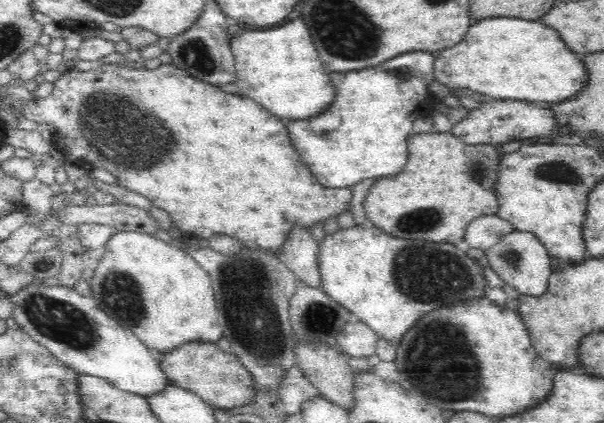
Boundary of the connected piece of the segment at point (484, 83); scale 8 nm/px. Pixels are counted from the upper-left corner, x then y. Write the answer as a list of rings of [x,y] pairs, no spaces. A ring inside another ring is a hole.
[[[512,16],[473,20],[458,44],[434,53],[432,68],[435,80],[450,90],[466,89],[491,98],[523,100],[530,103],[550,104],[568,100],[586,84],[586,67],[582,63],[582,58],[566,47],[558,32],[540,20],[524,20]]]

